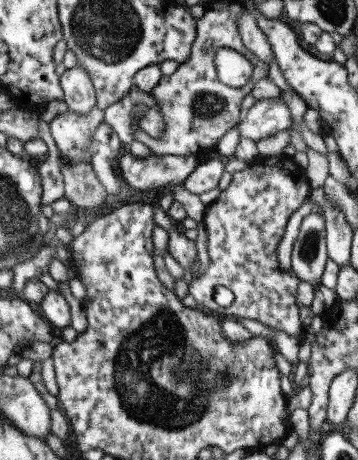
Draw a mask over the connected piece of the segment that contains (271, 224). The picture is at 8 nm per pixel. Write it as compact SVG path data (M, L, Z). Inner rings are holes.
M257 157L240 171L231 173L231 180L216 200L207 209L202 221L207 230L207 253L209 266L205 272L193 277L189 294L212 312L222 315L233 315L238 318L253 319L274 331L282 331L290 337L301 338L304 326L299 321L299 309L295 303L295 292L300 290L302 281L291 270L282 272L276 261L276 245L280 241L286 227L288 217L309 197L311 187L308 185L305 170L296 165L290 157ZM214 287L226 287L232 292L234 300L228 307L218 307L214 302Z

